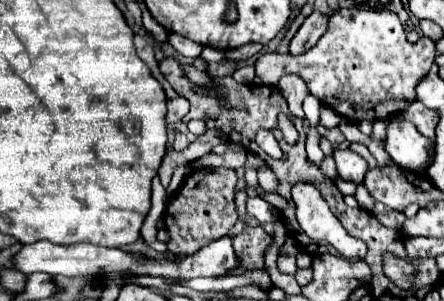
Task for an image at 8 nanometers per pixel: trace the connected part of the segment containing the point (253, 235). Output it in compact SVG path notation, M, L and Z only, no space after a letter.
M246 227L240 235L236 235L232 241L232 247L234 247L234 253L236 253L240 265L234 271L230 271L228 275L242 275L246 271L262 269L264 251L270 245L270 241L272 241L272 237L262 227L256 227L256 229Z

